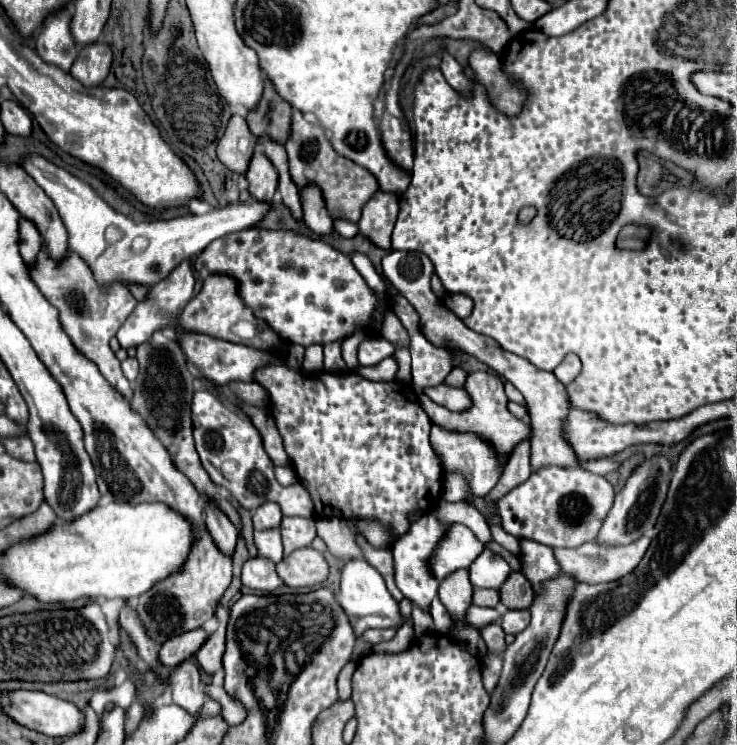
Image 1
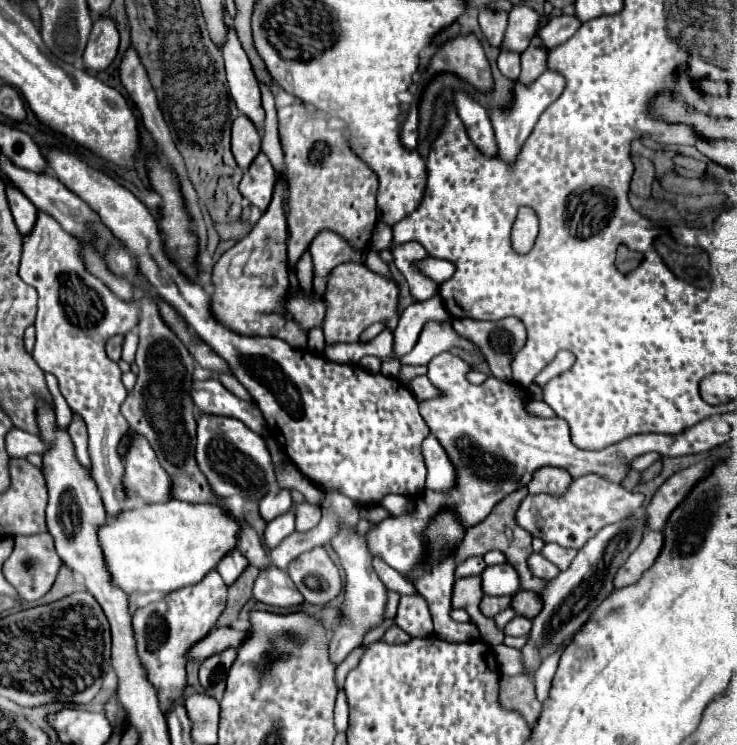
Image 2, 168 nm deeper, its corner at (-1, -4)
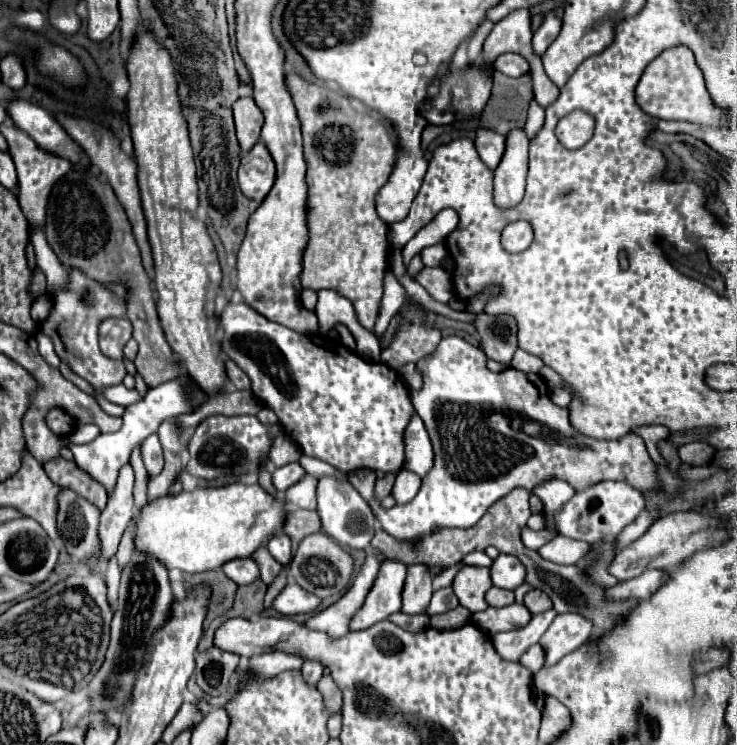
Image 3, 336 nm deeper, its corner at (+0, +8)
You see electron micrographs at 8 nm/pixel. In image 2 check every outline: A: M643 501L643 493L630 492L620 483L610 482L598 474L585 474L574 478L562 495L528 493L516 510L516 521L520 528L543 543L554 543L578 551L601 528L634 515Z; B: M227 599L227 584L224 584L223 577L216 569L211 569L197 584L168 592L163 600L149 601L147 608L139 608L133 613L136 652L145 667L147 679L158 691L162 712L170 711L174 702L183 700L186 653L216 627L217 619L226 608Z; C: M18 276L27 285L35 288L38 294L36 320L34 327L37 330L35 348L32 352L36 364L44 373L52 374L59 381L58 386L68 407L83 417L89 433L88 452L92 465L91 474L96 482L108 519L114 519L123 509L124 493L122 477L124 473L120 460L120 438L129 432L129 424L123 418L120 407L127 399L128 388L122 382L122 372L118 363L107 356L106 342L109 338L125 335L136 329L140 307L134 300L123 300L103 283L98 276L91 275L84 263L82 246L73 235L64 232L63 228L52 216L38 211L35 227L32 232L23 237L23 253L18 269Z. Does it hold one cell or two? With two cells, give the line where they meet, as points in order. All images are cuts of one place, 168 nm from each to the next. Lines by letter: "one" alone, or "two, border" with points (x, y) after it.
A: one
B: one
C: one

